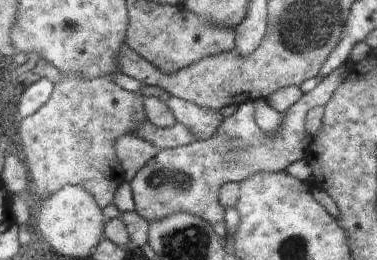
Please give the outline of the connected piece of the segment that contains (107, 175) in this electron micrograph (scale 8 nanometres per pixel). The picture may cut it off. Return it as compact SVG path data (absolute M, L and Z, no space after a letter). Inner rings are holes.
M61 74L61 76L62 78L53 84L48 102L20 122L20 142L26 150L26 156L32 156L32 160L28 160L28 170L32 182L38 188L32 195L39 202L67 185L80 185L92 193L100 208L106 208L113 202L116 189L124 181L124 170L118 162L114 142L116 138L130 134L136 128L136 124L146 121L144 97L140 92L123 89L112 81L112 78L100 77L88 80L73 74Z

